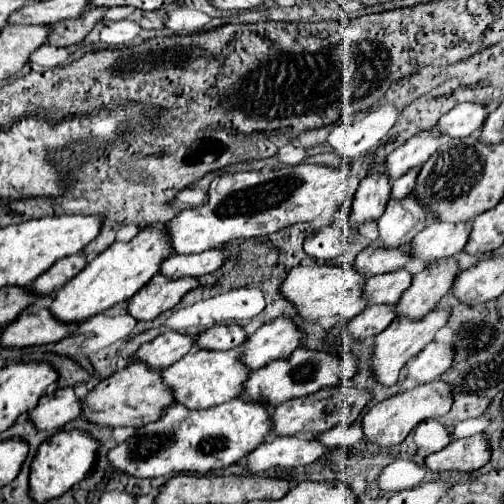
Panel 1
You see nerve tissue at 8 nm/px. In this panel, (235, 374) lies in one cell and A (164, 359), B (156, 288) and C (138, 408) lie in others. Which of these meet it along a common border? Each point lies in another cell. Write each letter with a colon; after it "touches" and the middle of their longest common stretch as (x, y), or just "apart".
A: touches (179, 358)
B: apart
C: touches (167, 386)

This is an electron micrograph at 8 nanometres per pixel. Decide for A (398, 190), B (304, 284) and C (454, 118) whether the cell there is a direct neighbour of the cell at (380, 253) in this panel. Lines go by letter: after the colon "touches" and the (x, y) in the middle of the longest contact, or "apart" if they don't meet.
A: apart
B: touches (359, 270)
C: apart

